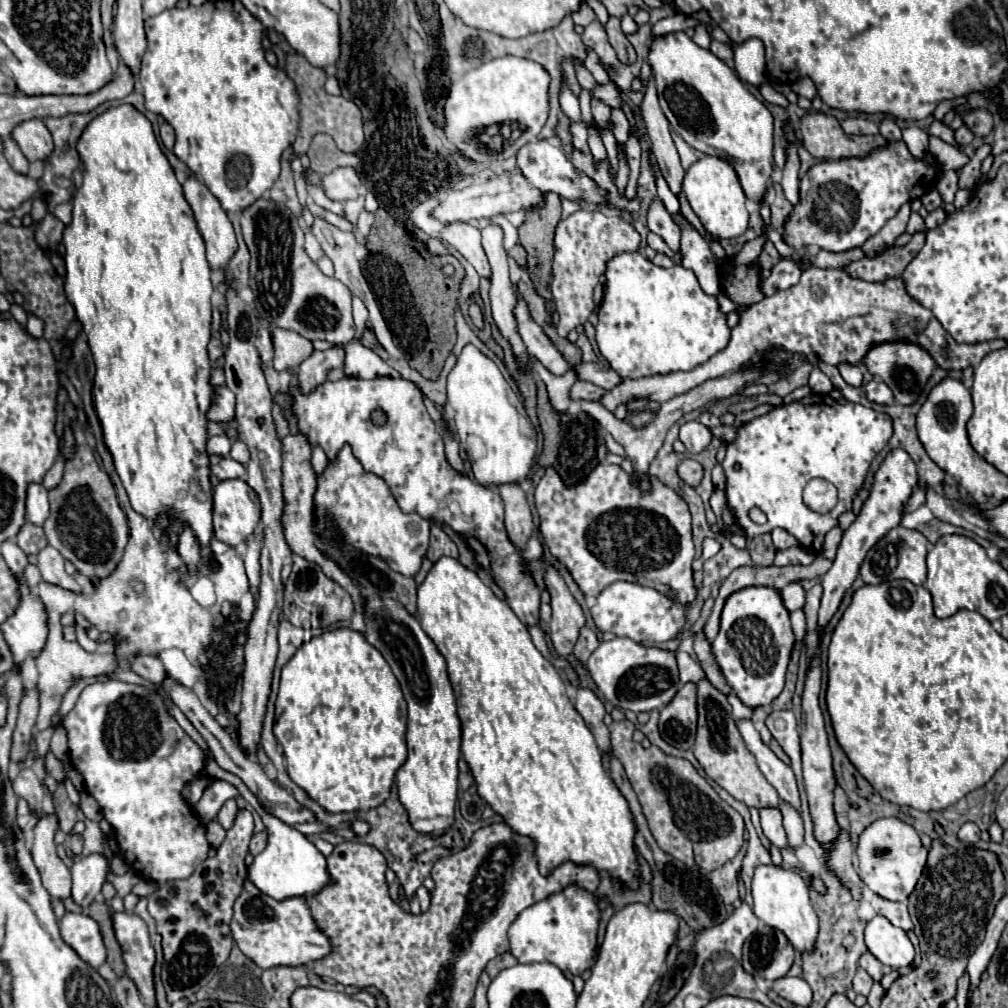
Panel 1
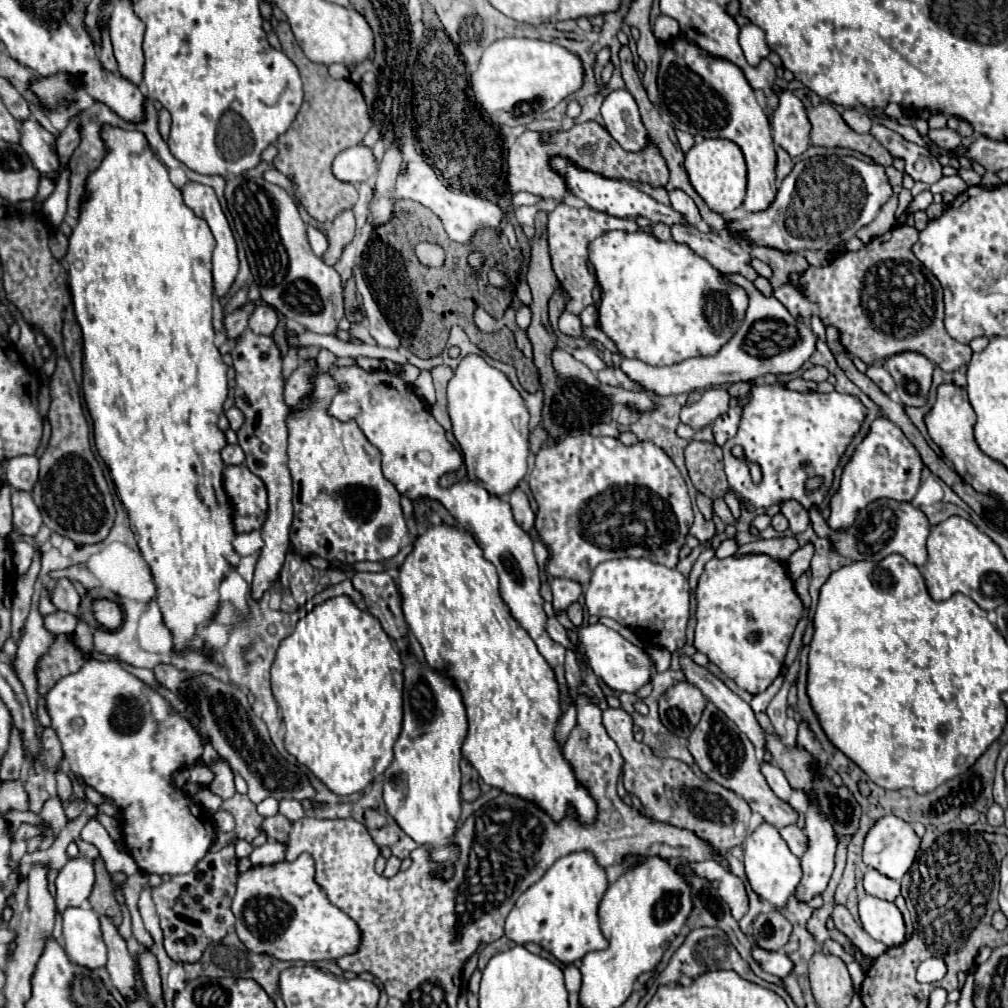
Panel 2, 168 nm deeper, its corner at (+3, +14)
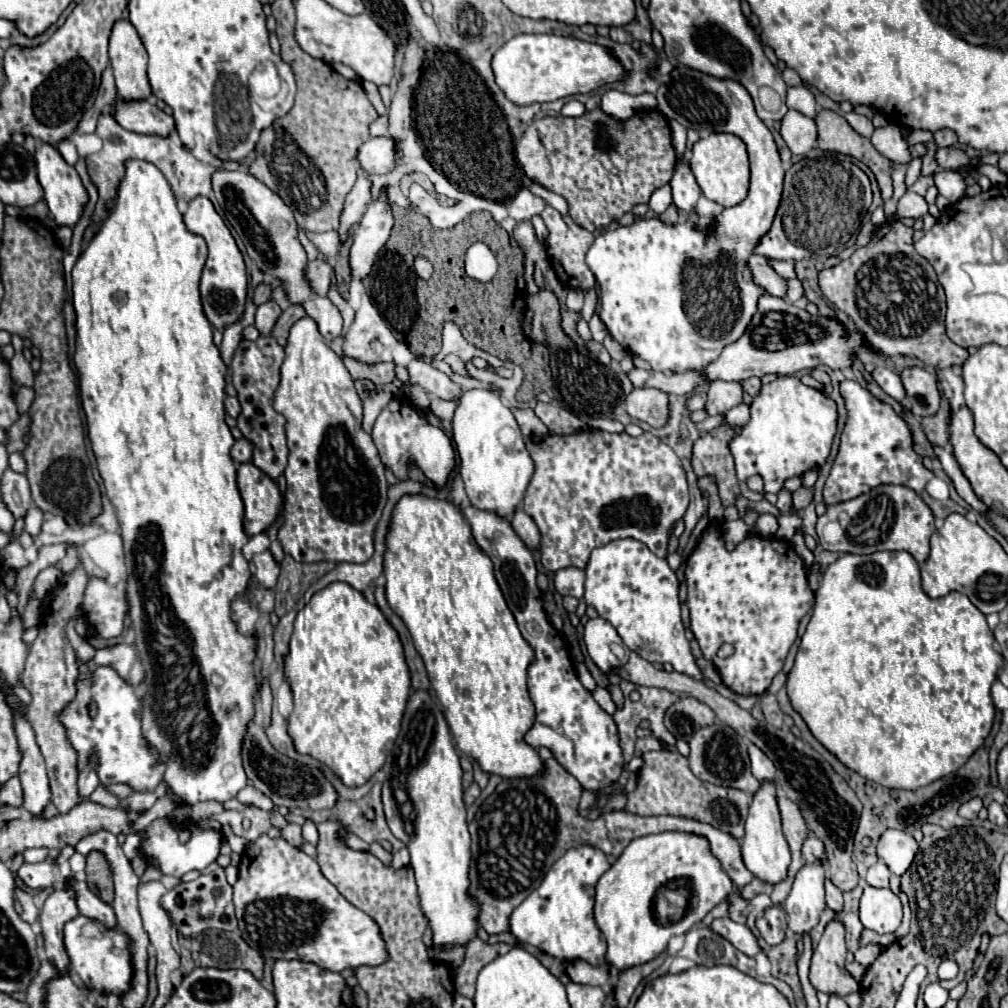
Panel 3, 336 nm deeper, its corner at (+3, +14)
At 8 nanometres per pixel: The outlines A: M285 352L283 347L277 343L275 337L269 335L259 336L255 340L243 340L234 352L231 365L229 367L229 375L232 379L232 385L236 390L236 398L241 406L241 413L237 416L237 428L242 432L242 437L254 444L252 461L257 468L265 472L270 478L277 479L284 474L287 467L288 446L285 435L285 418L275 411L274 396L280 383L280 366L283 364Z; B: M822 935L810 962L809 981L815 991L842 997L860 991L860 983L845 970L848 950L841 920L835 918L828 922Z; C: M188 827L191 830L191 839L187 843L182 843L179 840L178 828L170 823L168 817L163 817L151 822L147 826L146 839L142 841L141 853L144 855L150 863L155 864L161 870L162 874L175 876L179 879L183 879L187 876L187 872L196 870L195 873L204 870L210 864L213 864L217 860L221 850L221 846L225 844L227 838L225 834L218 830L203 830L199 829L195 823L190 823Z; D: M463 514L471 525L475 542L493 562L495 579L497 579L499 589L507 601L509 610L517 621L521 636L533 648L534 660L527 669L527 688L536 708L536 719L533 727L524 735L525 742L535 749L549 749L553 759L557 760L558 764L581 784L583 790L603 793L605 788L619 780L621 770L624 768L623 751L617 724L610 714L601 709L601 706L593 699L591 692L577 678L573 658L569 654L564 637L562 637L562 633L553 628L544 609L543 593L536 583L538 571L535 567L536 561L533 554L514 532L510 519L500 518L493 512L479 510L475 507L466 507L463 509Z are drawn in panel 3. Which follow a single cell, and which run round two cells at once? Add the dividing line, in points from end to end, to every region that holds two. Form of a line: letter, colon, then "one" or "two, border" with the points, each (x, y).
A: one
B: one
C: one
D: one

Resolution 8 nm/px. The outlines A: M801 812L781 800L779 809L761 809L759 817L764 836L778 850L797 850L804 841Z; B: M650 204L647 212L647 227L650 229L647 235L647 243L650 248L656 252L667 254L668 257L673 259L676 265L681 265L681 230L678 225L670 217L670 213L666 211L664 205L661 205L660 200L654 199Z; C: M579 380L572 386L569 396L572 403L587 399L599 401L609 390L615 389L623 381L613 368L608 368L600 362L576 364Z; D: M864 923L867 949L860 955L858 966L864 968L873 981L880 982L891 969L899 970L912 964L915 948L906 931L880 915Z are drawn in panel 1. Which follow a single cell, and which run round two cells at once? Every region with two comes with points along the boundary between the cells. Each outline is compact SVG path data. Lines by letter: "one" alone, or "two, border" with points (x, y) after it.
A: two, border (779, 808), (782, 827), (786, 834), (789, 848)
B: two, border (650, 231), (653, 231), (666, 244), (672, 253), (672, 257)
C: two, border (579, 379), (586, 379), (607, 390)
D: two, border (867, 948), (879, 959), (891, 968)

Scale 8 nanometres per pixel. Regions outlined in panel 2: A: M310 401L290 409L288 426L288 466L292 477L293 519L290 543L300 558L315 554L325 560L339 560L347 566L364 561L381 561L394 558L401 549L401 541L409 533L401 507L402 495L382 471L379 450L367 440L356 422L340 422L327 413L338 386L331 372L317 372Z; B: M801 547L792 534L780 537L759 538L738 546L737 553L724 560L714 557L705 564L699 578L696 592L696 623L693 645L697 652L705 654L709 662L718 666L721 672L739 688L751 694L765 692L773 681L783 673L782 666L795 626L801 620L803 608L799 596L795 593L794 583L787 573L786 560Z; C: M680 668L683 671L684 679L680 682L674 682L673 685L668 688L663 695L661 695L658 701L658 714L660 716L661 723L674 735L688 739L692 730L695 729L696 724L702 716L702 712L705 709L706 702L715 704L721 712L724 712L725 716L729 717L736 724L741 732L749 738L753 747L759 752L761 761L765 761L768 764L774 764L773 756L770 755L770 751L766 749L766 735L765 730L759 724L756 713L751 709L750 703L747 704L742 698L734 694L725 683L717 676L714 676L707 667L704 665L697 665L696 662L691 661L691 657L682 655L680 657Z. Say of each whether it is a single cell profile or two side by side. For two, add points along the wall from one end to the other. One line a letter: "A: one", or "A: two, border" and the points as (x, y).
A: one
B: two, border (733, 555), (765, 553), (784, 564)
C: two, border (684, 679), (686, 678), (691, 682), (708, 700)

